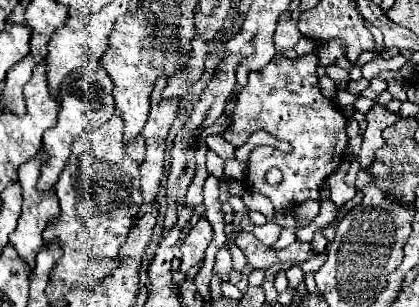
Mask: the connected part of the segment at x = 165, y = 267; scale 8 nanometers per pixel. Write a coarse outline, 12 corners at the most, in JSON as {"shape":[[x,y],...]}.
{"shape":[[153,261],[149,267],[151,289],[177,285],[171,275],[171,261]]}

